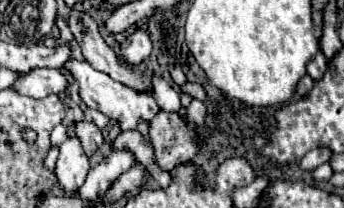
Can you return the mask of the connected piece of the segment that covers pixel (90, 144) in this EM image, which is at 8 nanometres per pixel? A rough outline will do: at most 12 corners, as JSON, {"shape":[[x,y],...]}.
{"shape":[[76,123],[76,137],[92,157],[104,143],[100,129]]}

